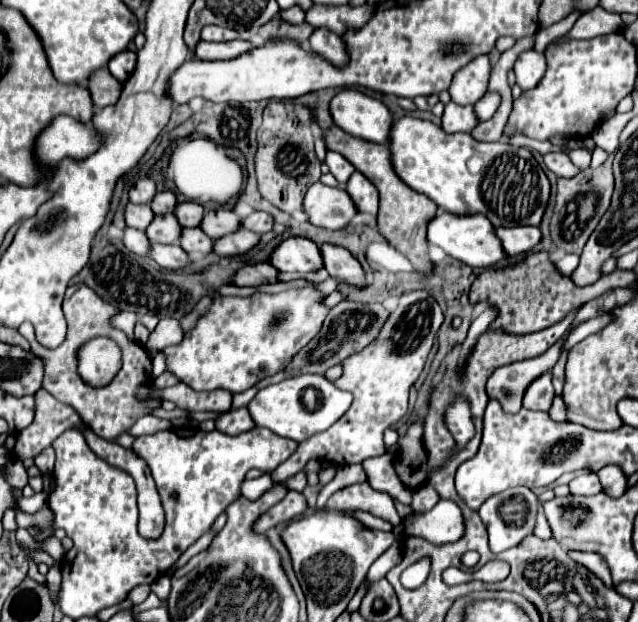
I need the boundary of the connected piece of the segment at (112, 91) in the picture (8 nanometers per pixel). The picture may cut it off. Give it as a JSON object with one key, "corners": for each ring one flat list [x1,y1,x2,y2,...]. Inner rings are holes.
{"corners":[[102,67,88,77,88,91,92,95,94,107,100,109,110,103,116,103,116,99,120,97,120,81,112,77,106,67]]}

